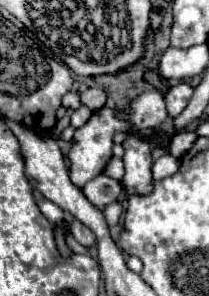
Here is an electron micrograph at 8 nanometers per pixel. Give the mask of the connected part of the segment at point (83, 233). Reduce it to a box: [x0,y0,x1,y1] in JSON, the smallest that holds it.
[71,220,95,248]

